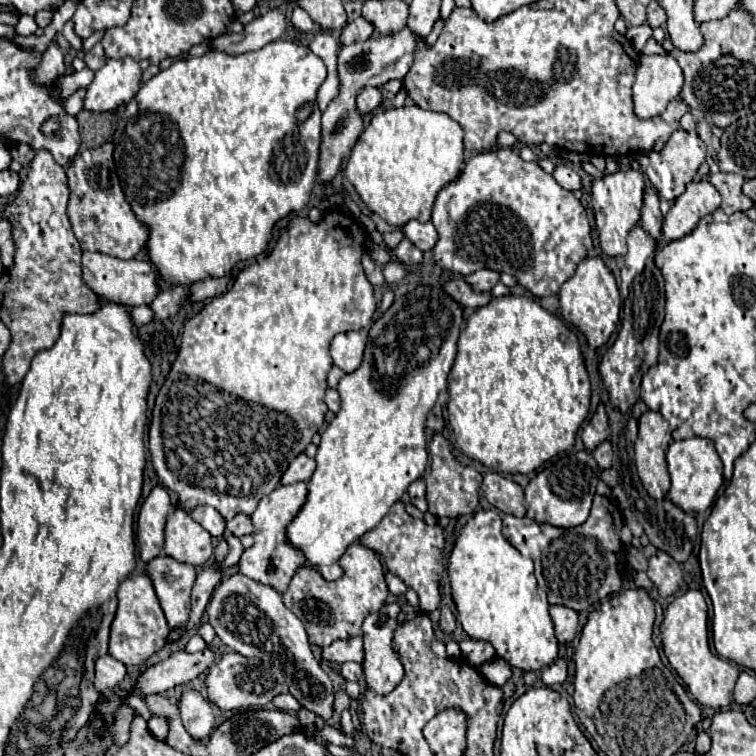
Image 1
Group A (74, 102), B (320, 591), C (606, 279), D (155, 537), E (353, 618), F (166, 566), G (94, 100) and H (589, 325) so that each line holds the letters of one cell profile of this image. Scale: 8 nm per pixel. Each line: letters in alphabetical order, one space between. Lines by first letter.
A
B E
C H
D
F
G

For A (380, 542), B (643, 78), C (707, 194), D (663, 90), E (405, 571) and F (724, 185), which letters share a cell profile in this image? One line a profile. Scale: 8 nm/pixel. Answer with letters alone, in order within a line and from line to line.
A E
B D
C
F

